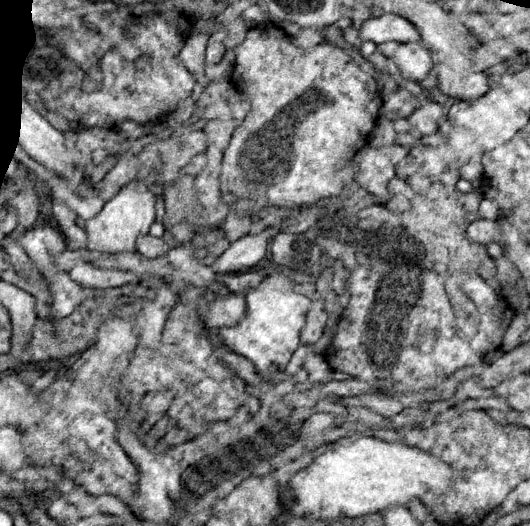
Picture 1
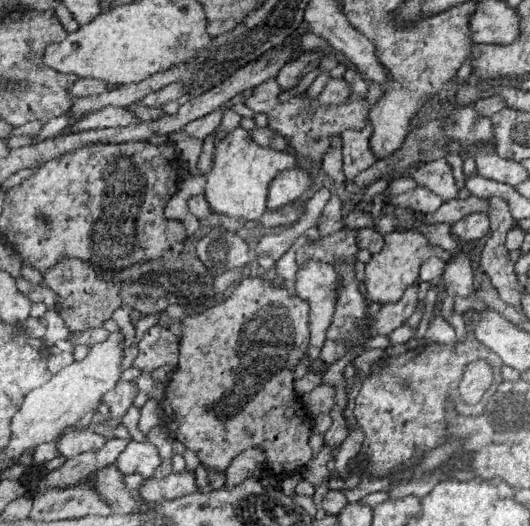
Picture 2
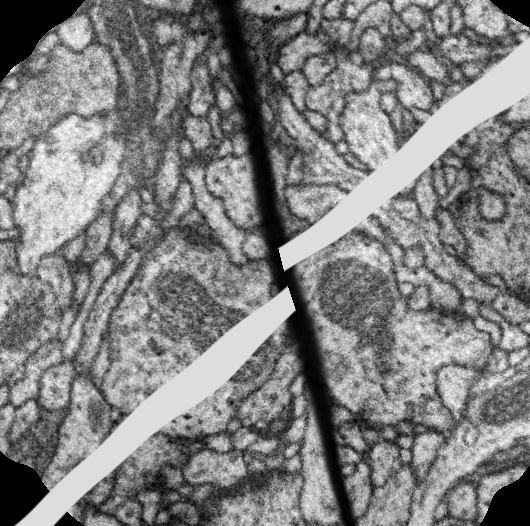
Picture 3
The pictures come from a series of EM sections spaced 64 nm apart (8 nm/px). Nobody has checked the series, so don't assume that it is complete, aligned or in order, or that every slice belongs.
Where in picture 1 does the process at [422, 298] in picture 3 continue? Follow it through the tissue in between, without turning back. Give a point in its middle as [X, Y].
[221, 109]

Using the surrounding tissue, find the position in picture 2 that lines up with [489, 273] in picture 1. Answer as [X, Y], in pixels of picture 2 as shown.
[27, 263]

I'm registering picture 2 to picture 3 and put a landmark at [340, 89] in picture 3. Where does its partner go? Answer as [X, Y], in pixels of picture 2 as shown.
[414, 226]

